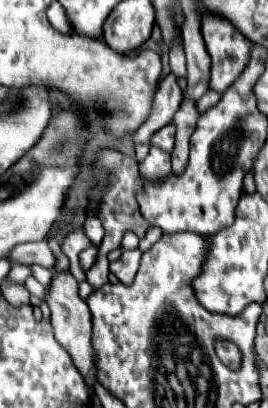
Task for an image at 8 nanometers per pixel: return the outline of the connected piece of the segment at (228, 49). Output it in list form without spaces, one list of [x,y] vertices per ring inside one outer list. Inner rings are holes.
[[[222,16],[202,18],[202,36],[212,60],[210,90],[222,94],[246,66],[250,40]]]

